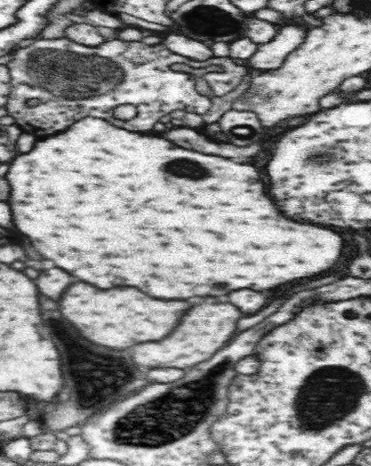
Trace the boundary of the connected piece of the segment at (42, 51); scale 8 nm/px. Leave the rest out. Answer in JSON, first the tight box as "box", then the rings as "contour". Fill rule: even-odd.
{"box":[4,37,246,138],"contour":[[[66,37],[36,39],[12,53],[13,59],[7,64],[11,73],[11,93],[4,107],[24,132],[32,132],[32,128],[42,130],[42,136],[36,138],[62,132],[87,116],[104,118],[130,132],[150,132],[166,112],[208,112],[212,100],[220,100],[220,96],[232,92],[246,76],[246,66],[234,64],[232,58],[192,62],[190,58],[176,56],[164,46],[163,43],[148,46],[142,41],[118,38],[105,40],[100,46],[76,44]],[[188,68],[200,68],[208,92],[196,88],[196,72],[188,72]],[[36,98],[40,100],[38,106],[26,104]],[[123,104],[136,106],[136,118],[126,122],[116,120],[114,109]]]}

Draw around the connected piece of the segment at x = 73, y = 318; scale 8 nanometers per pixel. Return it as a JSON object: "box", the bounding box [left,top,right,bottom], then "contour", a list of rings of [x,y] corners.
{"box":[60,282,190,350],"contour":[[[76,282],[68,286],[68,290],[60,298],[62,316],[90,342],[98,346],[106,346],[112,350],[124,350],[128,346],[160,340],[172,332],[178,324],[182,312],[188,310],[190,304],[180,300],[154,300],[140,292],[138,288],[110,288],[100,290],[92,288],[86,282]]]}

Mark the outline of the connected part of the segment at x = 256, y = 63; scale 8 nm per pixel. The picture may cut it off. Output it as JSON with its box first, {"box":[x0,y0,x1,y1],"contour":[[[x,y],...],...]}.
{"box":[248,23,307,70],"contour":[[[303,23],[294,26],[279,26],[274,40],[268,44],[260,44],[256,54],[252,54],[252,58],[248,60],[248,64],[254,70],[276,70],[276,68],[280,68],[288,54],[302,44],[306,32],[307,28],[303,26]]]}

